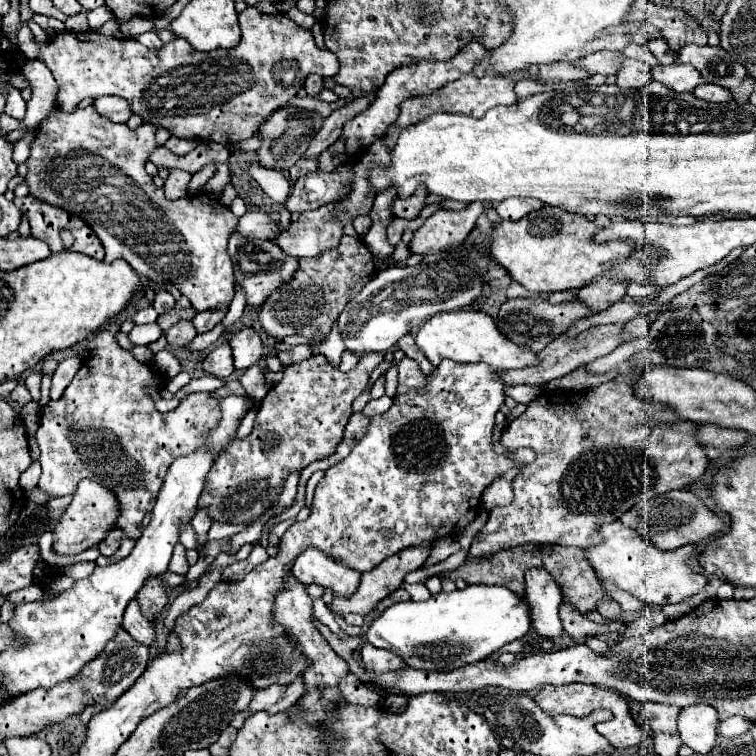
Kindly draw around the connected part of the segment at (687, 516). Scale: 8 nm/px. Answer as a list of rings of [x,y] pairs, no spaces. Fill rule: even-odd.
[[[669,491],[657,499],[641,501],[635,507],[631,507],[621,519],[627,527],[639,531],[641,535],[649,537],[659,549],[677,549],[689,543],[701,543],[705,539],[717,537],[725,523],[719,515],[715,515],[711,509],[703,505],[701,499],[697,499],[691,491]]]

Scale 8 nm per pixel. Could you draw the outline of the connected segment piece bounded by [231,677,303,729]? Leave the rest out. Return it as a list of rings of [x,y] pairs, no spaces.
[[[301,677],[291,683],[291,685],[271,685],[269,689],[261,689],[255,693],[255,699],[251,699],[251,703],[247,705],[247,711],[241,711],[239,715],[235,715],[235,719],[231,721],[231,725],[235,729],[241,729],[245,719],[257,711],[265,711],[269,715],[275,715],[275,713],[281,713],[285,709],[291,707],[291,703],[295,703],[303,693],[303,681]]]

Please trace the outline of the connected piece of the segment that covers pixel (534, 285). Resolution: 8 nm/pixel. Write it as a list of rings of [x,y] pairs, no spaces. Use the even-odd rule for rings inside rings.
[[[543,207],[525,215],[521,221],[501,221],[495,227],[495,239],[491,241],[491,253],[501,263],[513,281],[521,283],[529,293],[555,293],[581,289],[595,277],[603,275],[615,263],[625,261],[635,245],[631,241],[607,241],[595,243],[593,237],[603,227],[595,225],[583,215],[563,211],[561,207]]]

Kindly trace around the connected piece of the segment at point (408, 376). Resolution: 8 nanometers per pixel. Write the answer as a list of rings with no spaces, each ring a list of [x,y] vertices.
[[[405,357],[403,361],[399,361],[399,389],[397,393],[407,393],[411,389],[419,389],[423,387],[423,383],[429,381],[431,375],[425,375],[421,369],[419,369],[419,363],[415,359],[409,359]]]

